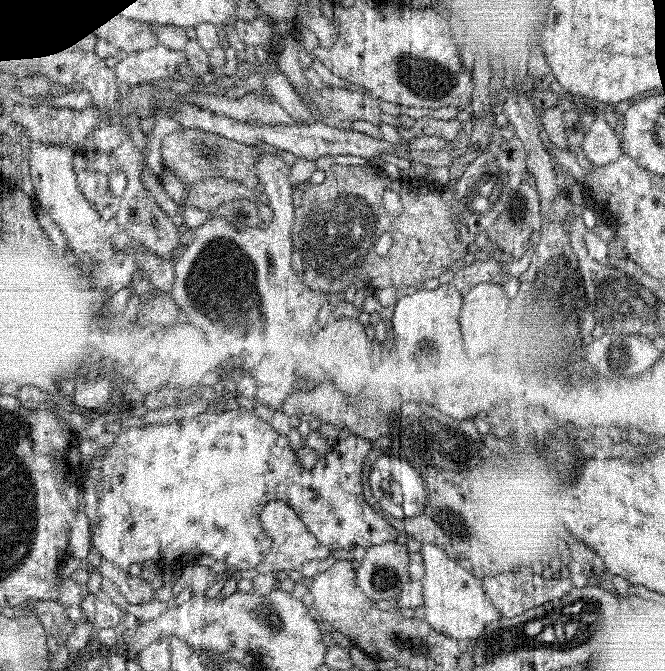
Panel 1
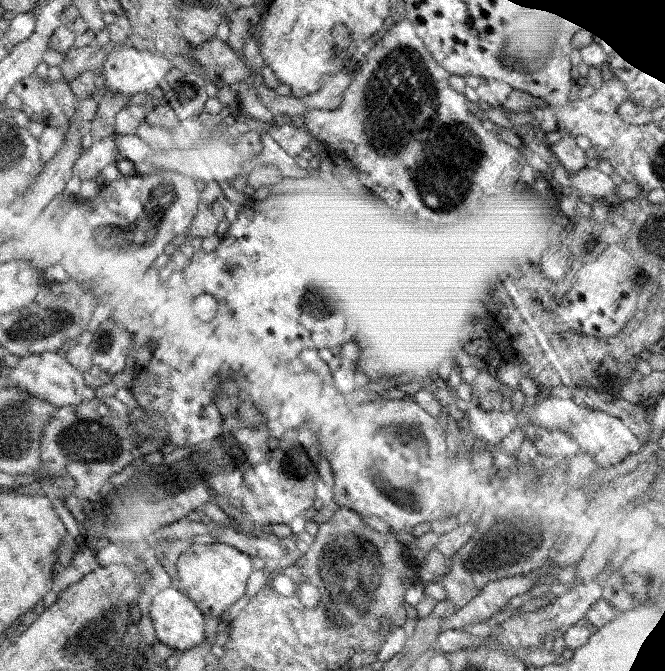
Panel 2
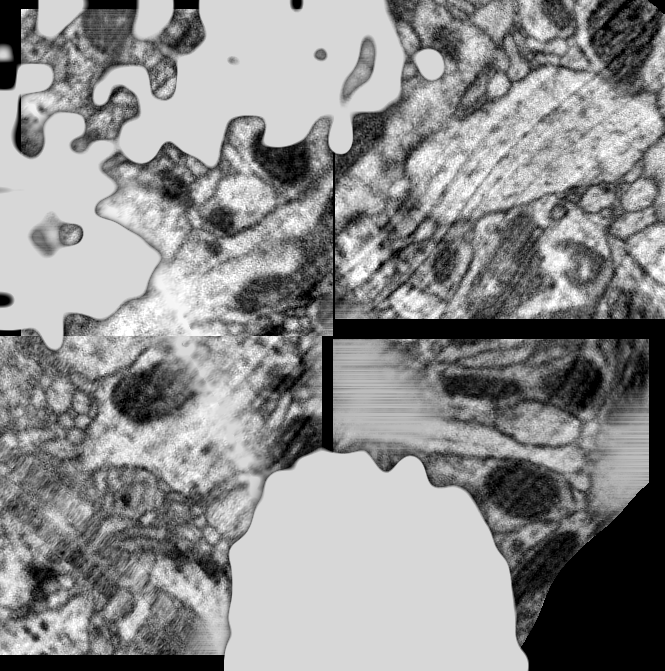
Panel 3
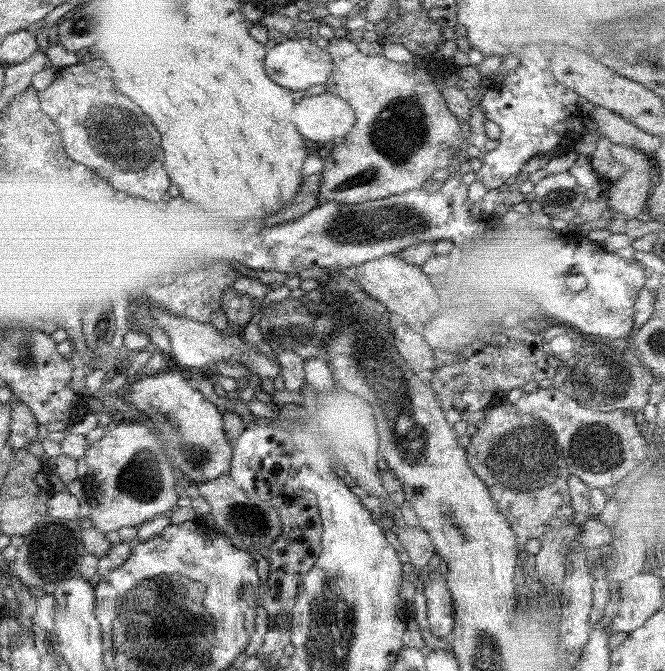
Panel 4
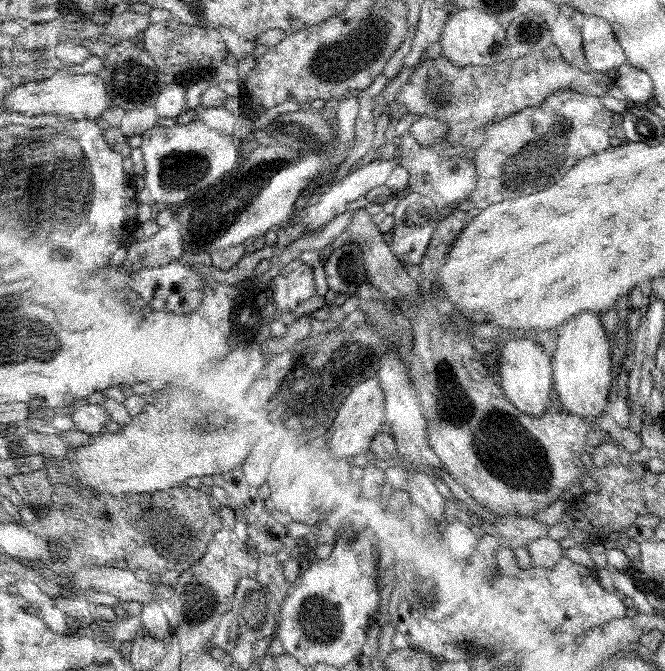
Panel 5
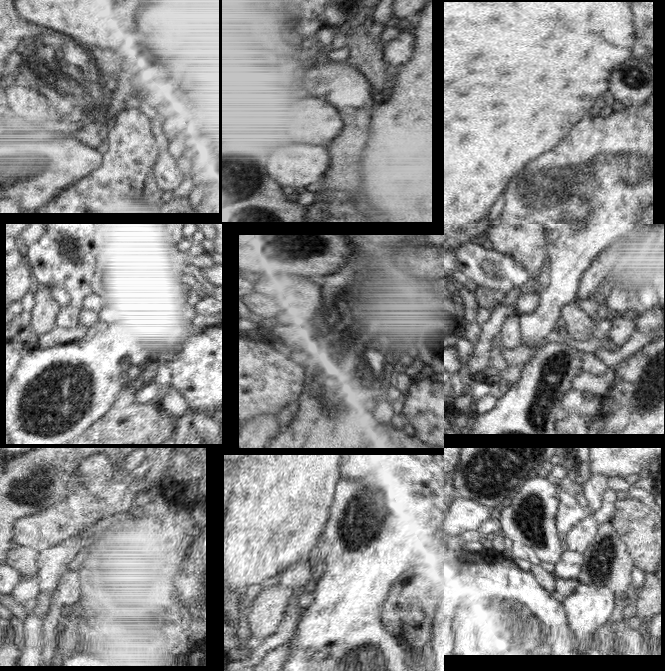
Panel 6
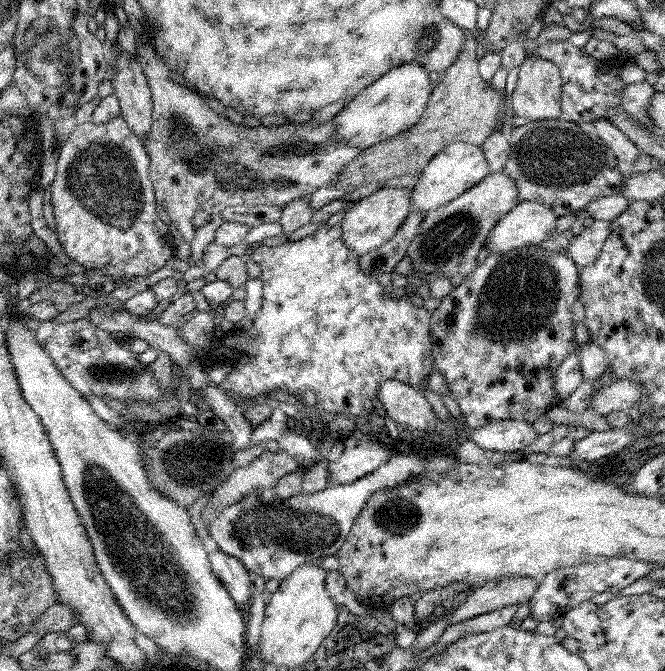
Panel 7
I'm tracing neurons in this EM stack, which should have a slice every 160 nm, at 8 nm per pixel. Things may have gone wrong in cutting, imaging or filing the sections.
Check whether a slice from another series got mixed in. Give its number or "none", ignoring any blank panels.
7

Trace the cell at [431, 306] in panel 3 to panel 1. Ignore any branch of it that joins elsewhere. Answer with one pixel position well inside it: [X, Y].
[456, 608]

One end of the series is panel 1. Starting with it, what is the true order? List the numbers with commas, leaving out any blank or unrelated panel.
1, 2, 3, 6, 5, 4

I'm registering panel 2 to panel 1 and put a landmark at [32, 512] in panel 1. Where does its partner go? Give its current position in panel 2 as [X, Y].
[375, 160]

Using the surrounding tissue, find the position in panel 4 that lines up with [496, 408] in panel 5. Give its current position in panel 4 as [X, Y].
[363, 140]

